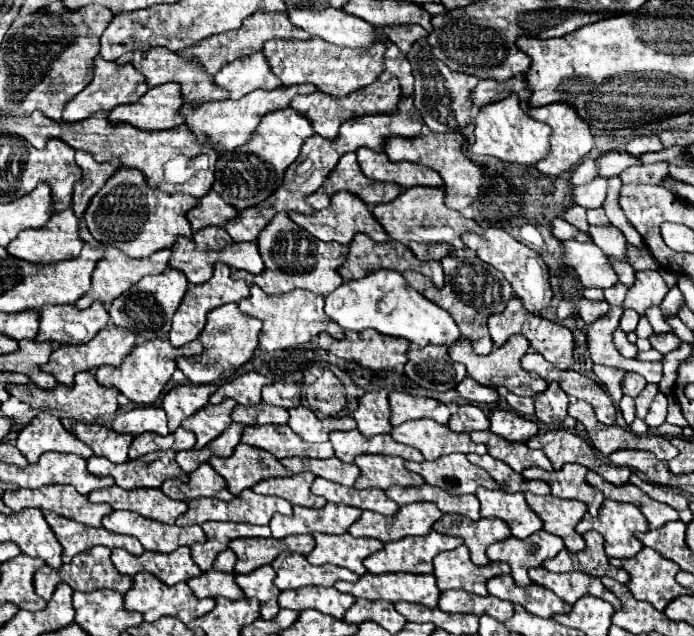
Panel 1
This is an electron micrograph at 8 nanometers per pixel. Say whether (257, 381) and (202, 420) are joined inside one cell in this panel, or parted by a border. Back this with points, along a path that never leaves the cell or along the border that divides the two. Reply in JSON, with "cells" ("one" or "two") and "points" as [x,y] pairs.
{"cells":"two","points":[[209,403],[213,405],[218,405],[224,402],[224,400],[234,399],[236,400],[237,405]]}

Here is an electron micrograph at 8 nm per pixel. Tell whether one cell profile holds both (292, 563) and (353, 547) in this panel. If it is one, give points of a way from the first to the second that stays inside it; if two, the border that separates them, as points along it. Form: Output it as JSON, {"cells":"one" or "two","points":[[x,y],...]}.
{"cells":"two","points":[[306,556],[310,564],[316,566],[341,566],[351,570],[359,577]]}

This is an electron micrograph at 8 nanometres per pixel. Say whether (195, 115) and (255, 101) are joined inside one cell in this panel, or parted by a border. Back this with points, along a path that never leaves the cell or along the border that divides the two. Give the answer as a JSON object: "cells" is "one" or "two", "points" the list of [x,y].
{"cells":"one","points":[[228,121]]}

